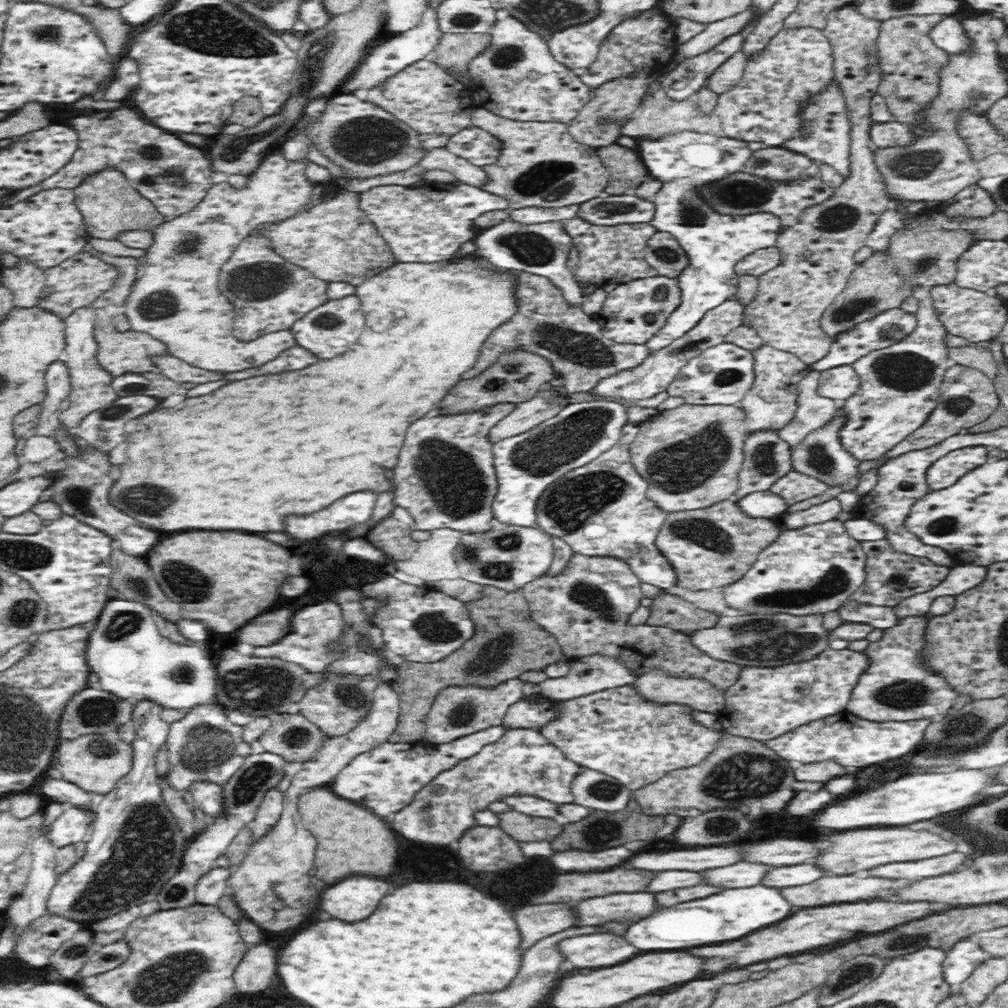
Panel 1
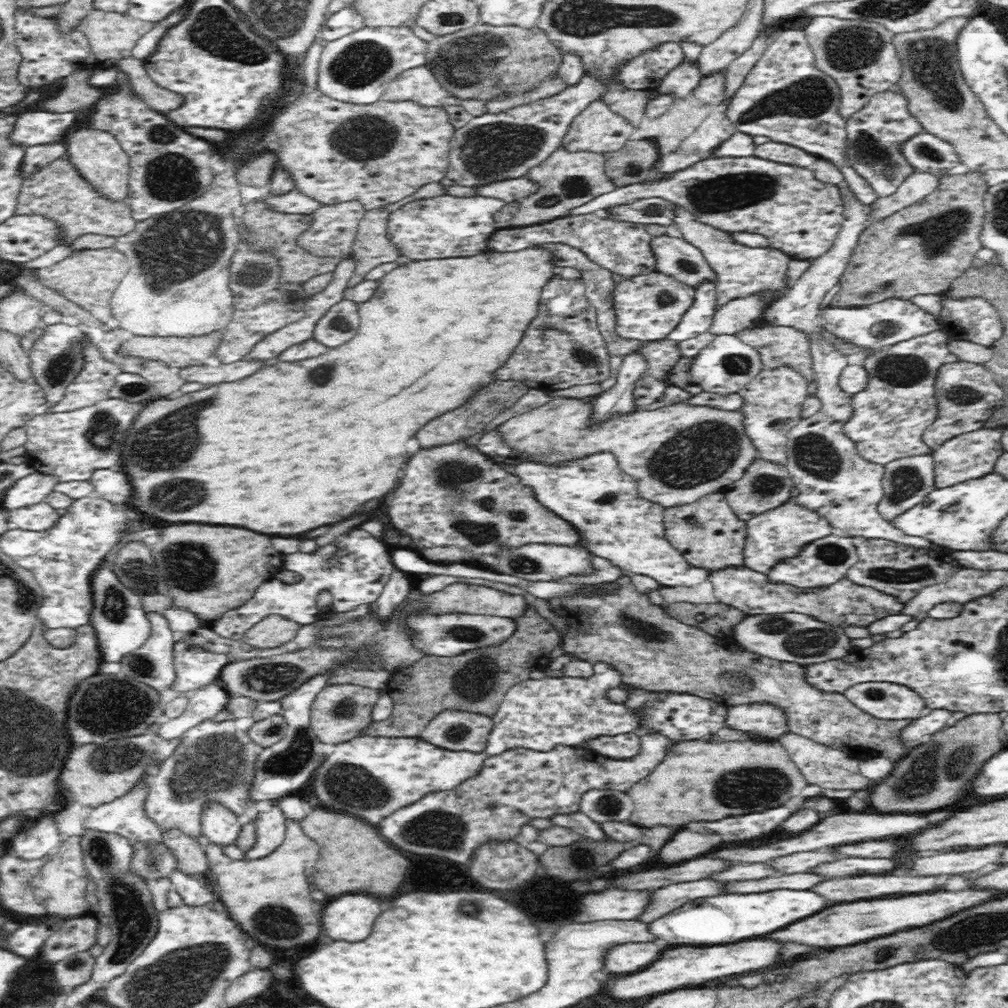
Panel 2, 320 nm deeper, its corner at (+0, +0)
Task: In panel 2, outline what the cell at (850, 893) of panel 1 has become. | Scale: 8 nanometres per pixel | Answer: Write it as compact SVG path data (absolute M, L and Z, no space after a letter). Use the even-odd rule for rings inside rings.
M866 874L856 878L824 880L812 886L812 892L828 902L854 902L864 898L884 898L892 894L920 894L934 890L934 876L892 876Z

